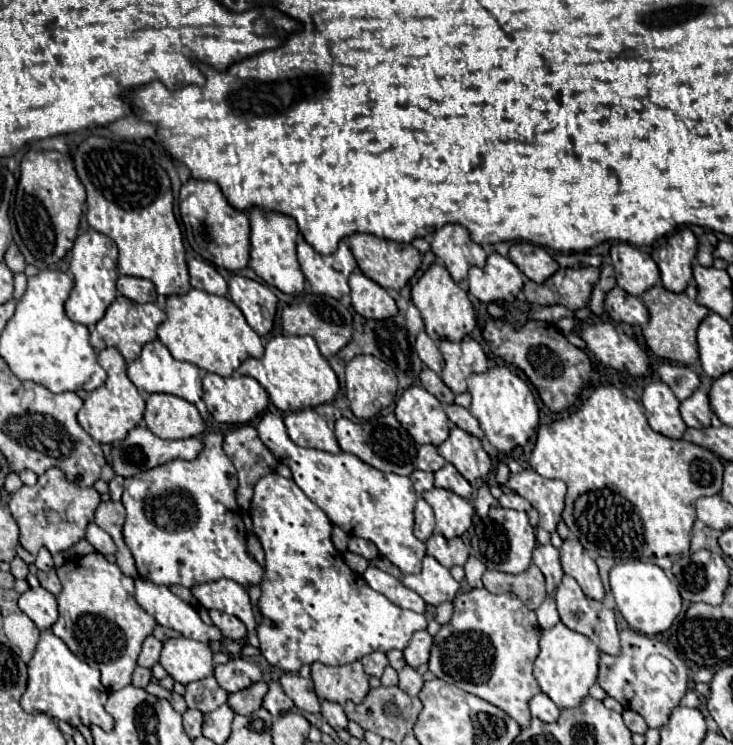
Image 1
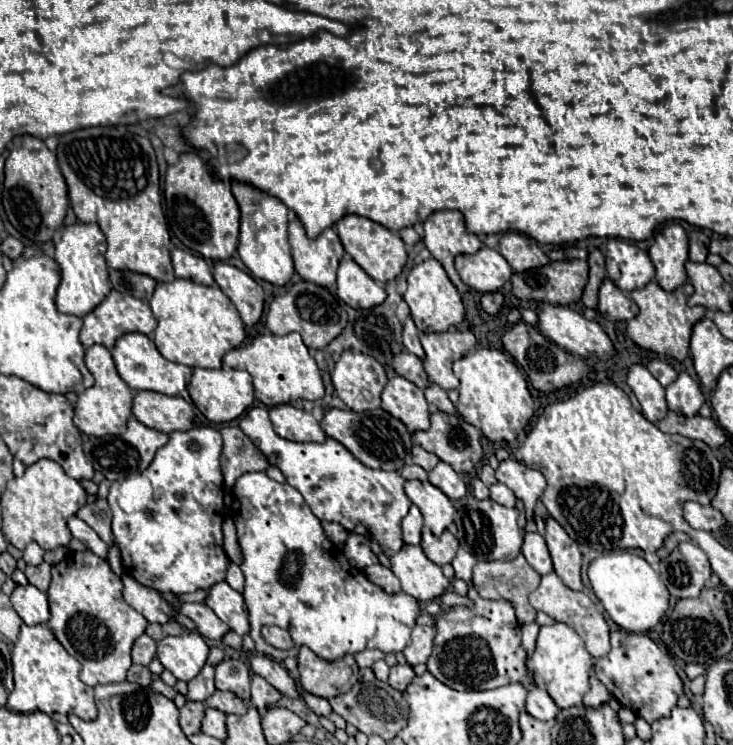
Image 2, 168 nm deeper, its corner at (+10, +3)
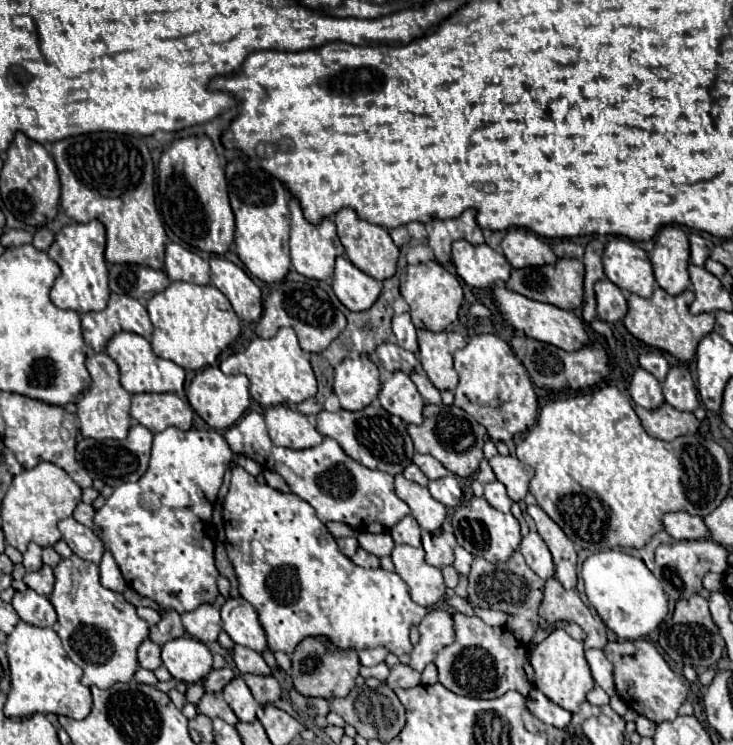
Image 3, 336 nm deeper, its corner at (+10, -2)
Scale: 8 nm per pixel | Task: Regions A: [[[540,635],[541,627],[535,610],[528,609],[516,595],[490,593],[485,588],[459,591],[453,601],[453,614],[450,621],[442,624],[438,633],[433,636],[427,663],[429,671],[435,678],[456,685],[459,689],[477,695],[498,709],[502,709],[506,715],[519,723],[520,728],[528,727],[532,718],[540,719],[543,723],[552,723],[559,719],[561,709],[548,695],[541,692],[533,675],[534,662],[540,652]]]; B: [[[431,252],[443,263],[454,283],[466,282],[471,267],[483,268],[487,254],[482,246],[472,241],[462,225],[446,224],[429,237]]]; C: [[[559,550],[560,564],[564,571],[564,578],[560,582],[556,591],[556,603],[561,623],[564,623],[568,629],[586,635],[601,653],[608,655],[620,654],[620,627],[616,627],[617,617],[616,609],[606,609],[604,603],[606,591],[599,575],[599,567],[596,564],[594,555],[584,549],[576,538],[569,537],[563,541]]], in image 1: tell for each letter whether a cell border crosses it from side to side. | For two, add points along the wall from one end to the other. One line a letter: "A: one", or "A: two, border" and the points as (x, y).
A: two, border (540, 692), (534, 694), (528, 702), (528, 709), (533, 717)
B: one
C: two, border (564, 574), (569, 574), (588, 596), (603, 602)

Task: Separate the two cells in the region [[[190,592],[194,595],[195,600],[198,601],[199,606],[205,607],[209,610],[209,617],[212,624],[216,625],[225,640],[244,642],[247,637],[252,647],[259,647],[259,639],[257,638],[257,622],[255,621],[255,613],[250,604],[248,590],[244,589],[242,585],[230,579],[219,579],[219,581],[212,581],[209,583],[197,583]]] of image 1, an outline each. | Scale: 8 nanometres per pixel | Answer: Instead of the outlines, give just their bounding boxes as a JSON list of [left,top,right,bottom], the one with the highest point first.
[[190,578,259,647],[209,610,247,642]]

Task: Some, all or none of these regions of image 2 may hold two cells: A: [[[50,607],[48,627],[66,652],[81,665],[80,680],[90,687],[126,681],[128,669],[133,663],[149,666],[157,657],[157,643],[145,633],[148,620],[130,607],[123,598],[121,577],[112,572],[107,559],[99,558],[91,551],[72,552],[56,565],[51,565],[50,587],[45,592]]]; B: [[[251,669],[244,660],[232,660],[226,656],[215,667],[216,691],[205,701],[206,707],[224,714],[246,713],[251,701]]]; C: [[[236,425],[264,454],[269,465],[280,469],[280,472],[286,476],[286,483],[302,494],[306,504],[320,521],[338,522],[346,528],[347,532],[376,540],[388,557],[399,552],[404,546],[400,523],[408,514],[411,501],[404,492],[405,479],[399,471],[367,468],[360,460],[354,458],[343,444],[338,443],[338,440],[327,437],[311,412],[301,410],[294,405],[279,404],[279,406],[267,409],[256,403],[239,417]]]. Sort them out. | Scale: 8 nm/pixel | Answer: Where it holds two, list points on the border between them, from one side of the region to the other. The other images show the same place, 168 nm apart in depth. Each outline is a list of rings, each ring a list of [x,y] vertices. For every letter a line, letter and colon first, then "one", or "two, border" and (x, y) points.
A: two, border (144, 633), (133, 642), (131, 647), (130, 657), (133, 662)
B: two, border (217, 689), (233, 692), (248, 705)
C: two, border (269, 409), (268, 417), (273, 429), (285, 439), (321, 442), (327, 437)

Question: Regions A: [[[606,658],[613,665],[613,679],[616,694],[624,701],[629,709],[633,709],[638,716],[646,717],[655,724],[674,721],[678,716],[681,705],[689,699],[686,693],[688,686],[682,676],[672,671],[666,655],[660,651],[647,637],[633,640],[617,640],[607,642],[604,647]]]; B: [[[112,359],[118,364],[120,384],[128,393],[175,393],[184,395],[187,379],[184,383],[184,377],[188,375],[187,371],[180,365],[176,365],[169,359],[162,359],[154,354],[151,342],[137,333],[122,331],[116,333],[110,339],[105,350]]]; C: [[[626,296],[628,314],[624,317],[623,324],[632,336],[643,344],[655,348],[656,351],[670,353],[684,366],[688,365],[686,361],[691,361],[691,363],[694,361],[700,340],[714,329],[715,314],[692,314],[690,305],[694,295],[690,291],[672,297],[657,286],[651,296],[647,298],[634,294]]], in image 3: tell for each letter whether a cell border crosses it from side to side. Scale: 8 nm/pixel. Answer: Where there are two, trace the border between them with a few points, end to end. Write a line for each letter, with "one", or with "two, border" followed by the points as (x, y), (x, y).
A: one
B: one
C: one

